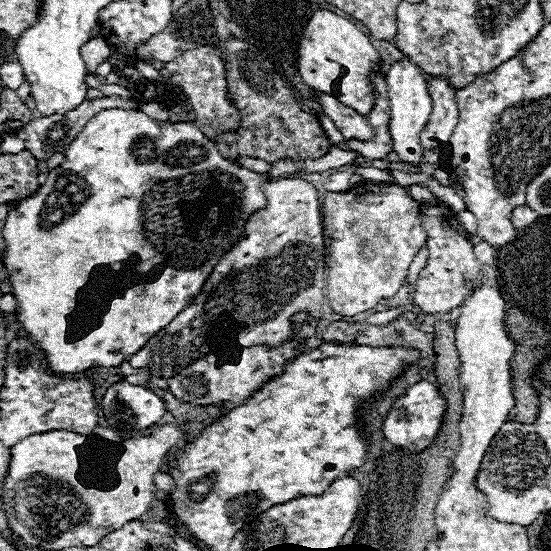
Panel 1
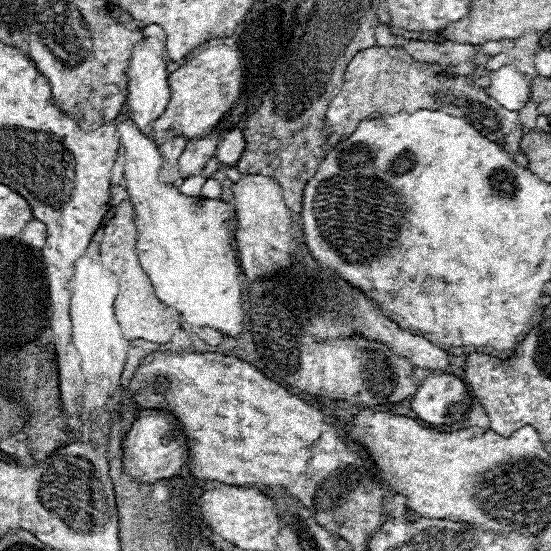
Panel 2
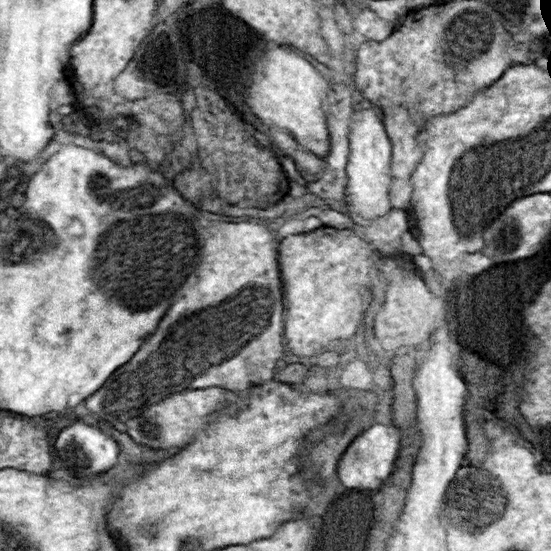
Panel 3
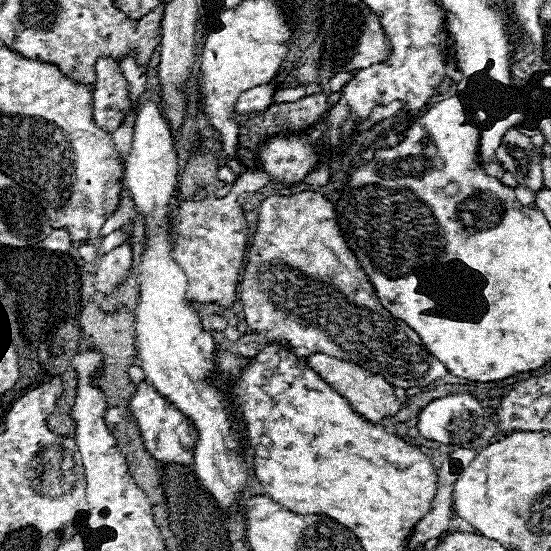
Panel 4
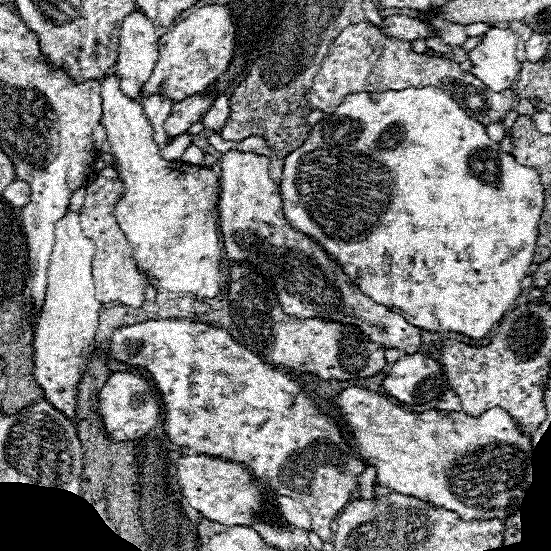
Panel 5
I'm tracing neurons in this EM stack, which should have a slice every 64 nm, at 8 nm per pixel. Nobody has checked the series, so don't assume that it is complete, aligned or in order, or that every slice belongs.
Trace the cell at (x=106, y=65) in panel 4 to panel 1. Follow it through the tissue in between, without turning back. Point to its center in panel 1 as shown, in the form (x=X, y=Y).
(x=443, y=117)

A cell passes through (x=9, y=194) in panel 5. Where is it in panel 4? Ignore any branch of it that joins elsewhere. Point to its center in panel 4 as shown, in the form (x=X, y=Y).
(x=58, y=241)

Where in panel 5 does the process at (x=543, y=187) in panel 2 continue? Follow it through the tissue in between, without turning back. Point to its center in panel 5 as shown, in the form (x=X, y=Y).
(x=449, y=251)

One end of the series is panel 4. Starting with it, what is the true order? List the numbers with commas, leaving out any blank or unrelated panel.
4, 3, 1, 5, 2

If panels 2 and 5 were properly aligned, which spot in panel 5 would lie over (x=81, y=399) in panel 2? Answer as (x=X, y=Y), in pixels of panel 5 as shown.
(x=53, y=358)

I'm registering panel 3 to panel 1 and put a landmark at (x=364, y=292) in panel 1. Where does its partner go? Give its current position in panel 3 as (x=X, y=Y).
(x=321, y=335)

